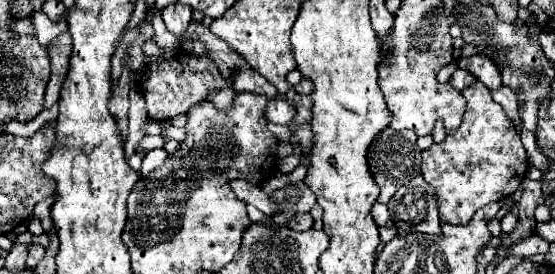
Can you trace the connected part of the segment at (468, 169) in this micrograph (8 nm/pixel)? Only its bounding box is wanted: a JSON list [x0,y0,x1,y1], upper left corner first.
[421,80,527,226]

